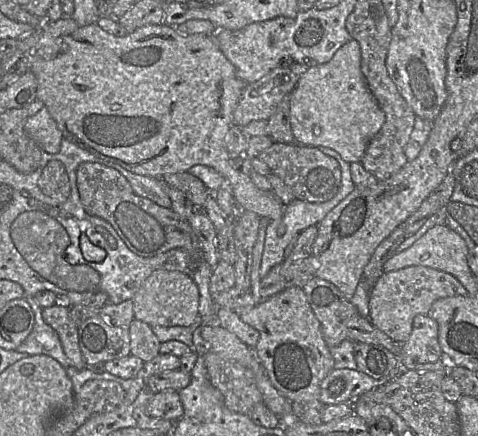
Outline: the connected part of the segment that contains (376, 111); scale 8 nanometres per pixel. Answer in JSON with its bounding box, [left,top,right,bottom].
[290,39,385,163]

